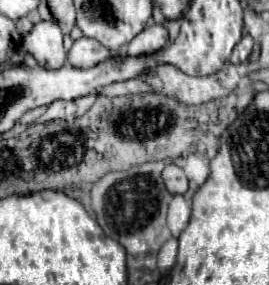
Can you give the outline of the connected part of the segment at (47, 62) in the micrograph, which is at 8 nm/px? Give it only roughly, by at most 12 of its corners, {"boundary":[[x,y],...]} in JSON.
{"boundary":[[38,21],[22,39],[44,69],[66,61],[62,31]]}

